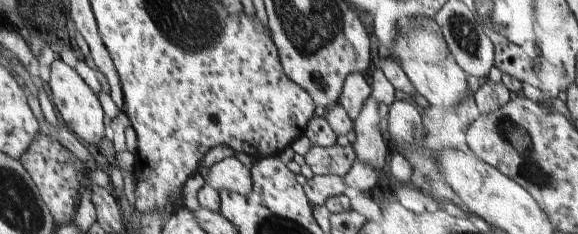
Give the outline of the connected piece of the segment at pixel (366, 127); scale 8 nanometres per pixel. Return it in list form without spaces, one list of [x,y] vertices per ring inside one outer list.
[[[370,95],[355,119],[353,129],[356,132],[356,141],[352,144],[357,159],[378,169],[378,172],[384,167],[386,154],[391,152],[389,142],[380,133],[380,120],[378,103]]]

